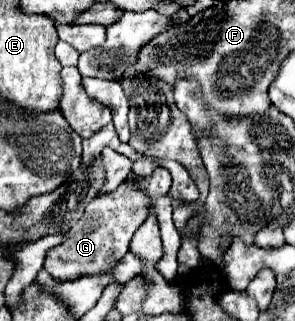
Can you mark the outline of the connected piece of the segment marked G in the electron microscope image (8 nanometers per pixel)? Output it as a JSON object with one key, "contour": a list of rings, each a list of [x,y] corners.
{"contour":[[[124,182],[116,192],[108,196],[98,196],[92,200],[84,212],[84,216],[66,232],[64,242],[48,250],[43,264],[56,280],[72,280],[84,274],[94,274],[102,270],[110,270],[116,266],[128,250],[128,244],[134,232],[148,216],[148,196],[140,192],[140,188],[132,188],[132,184]]]}

